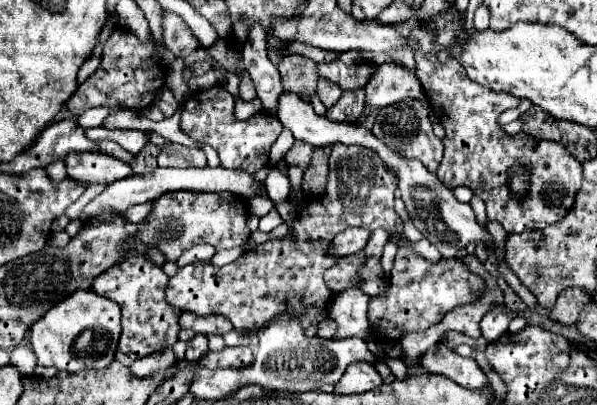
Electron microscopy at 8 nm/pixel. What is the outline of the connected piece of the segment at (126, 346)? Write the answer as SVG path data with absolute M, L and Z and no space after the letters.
M128 257L100 273L100 277L92 283L92 291L116 301L122 309L122 335L116 349L116 361L122 365L130 365L150 353L172 347L178 341L180 309L166 301L166 285L168 275L150 259L144 261L144 257Z

